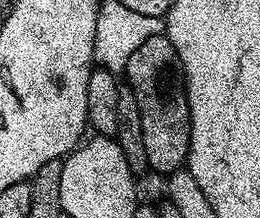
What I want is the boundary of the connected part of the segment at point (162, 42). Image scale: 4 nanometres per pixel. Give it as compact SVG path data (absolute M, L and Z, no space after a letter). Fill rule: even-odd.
M161 34L142 42L134 54L130 54L130 62L126 69L126 84L132 88L134 98L138 102L138 113L141 115L142 140L146 146L148 167L154 173L181 171L187 165L190 150L190 106L188 105L188 81L184 78L184 67L178 58L178 50L168 41L167 35Z

